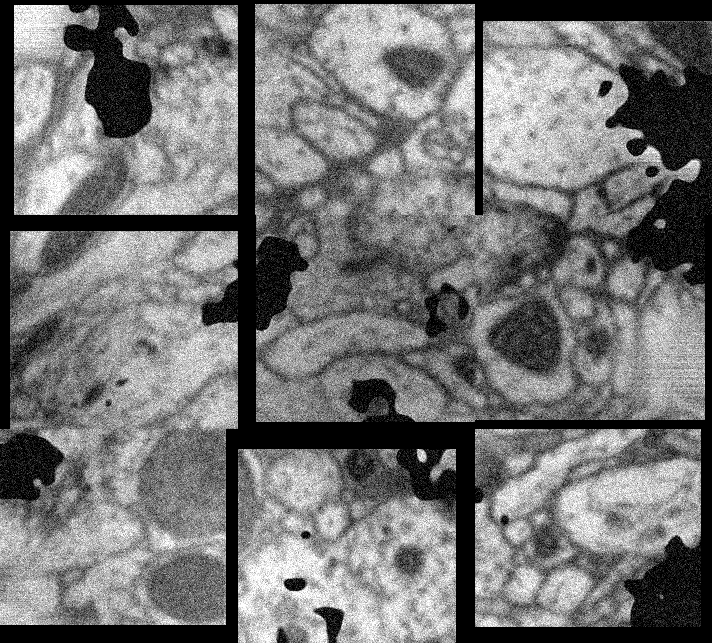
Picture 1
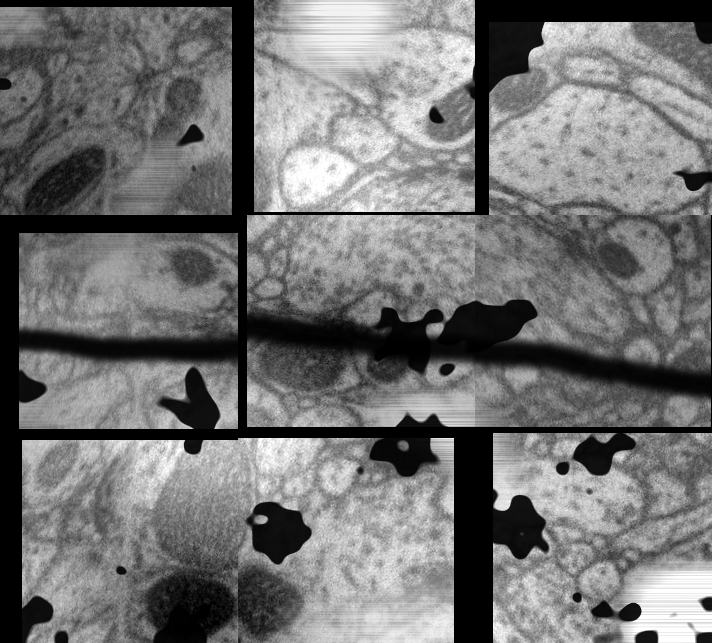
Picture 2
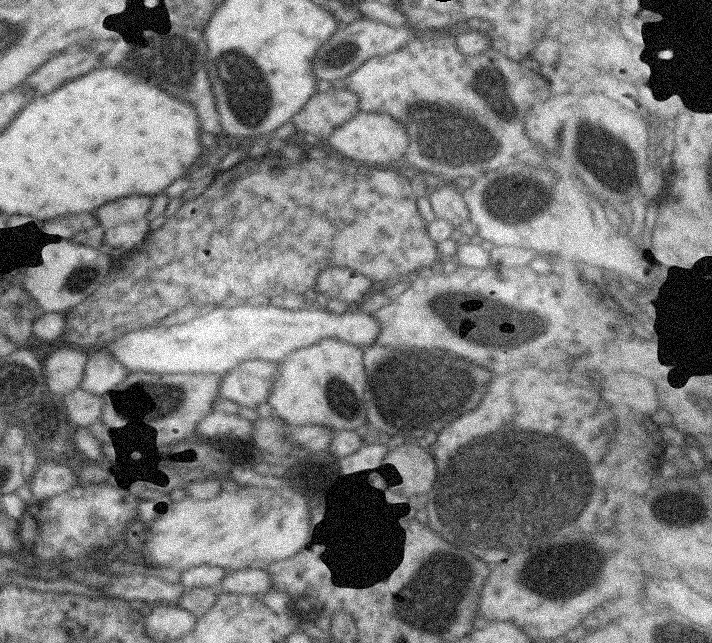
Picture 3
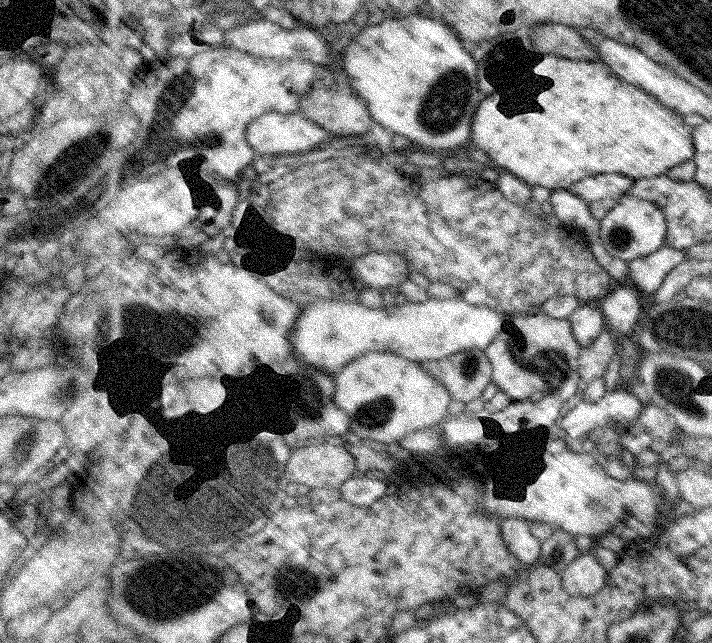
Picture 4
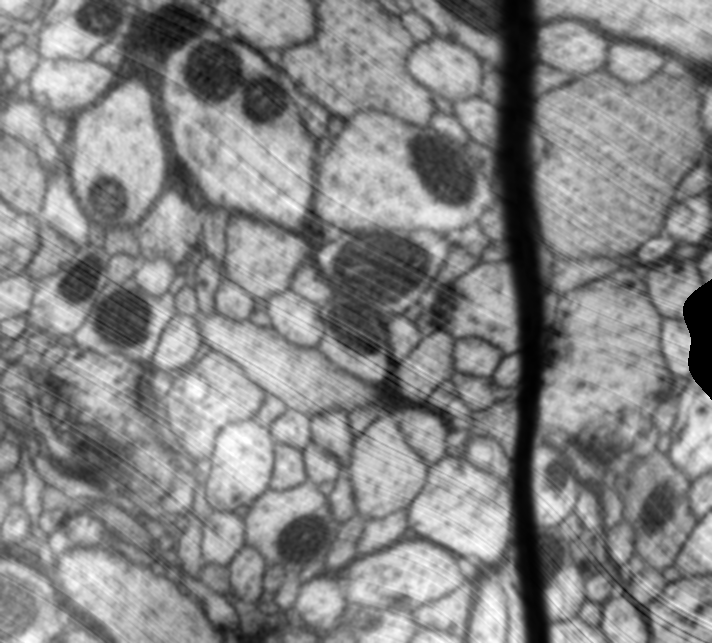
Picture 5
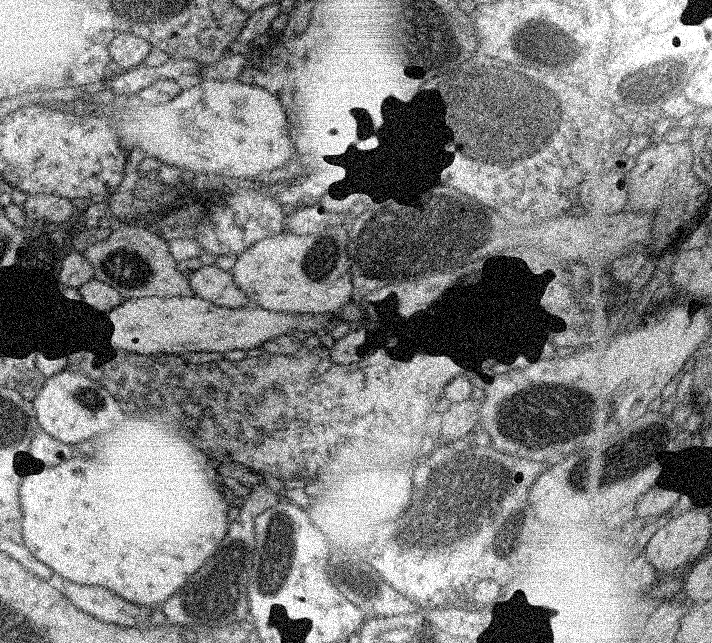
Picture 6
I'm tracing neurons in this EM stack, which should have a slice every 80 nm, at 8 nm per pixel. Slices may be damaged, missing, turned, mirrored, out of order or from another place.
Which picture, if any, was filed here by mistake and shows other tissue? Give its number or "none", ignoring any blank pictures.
5

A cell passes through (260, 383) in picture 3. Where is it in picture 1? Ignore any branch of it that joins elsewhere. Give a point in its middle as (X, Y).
(474, 376)

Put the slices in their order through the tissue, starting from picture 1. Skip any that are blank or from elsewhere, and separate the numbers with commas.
1, 4, 2, 3, 6

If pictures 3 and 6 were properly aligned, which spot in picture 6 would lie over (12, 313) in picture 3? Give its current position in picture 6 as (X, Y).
(20, 376)

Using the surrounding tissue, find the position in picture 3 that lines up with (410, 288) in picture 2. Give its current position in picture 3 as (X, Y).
(292, 279)

